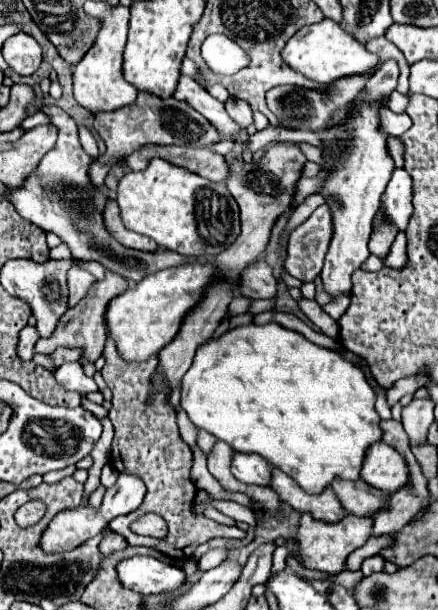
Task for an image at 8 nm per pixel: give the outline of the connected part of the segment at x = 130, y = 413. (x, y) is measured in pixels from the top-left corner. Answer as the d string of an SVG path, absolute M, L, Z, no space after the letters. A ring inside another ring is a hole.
M108 338L104 346L104 358L106 364L102 368L102 376L112 390L112 408L110 408L110 421L114 424L114 440L111 444L111 462L118 472L126 472L140 476L146 484L146 498L142 506L130 514L118 516L112 520L112 530L122 534L128 544L140 544L140 546L154 546L162 554L182 560L190 558L196 550L196 546L216 538L216 536L226 536L226 538L244 538L246 532L240 530L238 526L224 526L214 520L208 520L206 516L194 516L192 506L194 506L194 494L196 486L190 480L190 466L192 466L192 450L190 446L182 440L176 424L176 412L168 406L168 394L158 394L150 404L146 404L148 396L148 384L150 376L156 370L156 356L152 356L148 362L124 362L114 346L114 340ZM154 512L160 514L166 524L168 524L168 534L160 538L152 536L138 536L136 532L130 530L130 524L138 520L140 516Z

